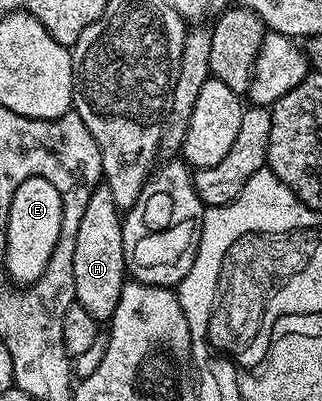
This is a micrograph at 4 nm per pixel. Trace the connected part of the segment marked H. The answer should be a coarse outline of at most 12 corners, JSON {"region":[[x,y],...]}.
{"region":[[100,183],[73,251],[75,301],[110,322],[126,273],[121,210]]}

